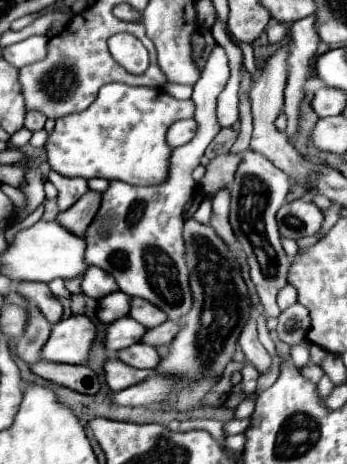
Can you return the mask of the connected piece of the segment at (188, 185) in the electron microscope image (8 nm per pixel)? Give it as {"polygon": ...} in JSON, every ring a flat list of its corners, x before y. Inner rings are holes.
{"polygon":[[216,45,206,61,200,79,194,85,192,101,196,103,196,137,176,147,172,153,170,175,164,183,152,187,132,187,124,181,112,181,108,191,102,195,102,207,98,209,94,221,86,231,86,261,108,271,122,293,130,297,142,297,156,307,164,309,168,319,178,321,192,307,192,293,188,287,188,269,184,267,184,205,196,191,196,181,192,179,192,169,200,165,200,157,206,147,222,129,216,119,216,99,230,77,228,57,222,45]]}

